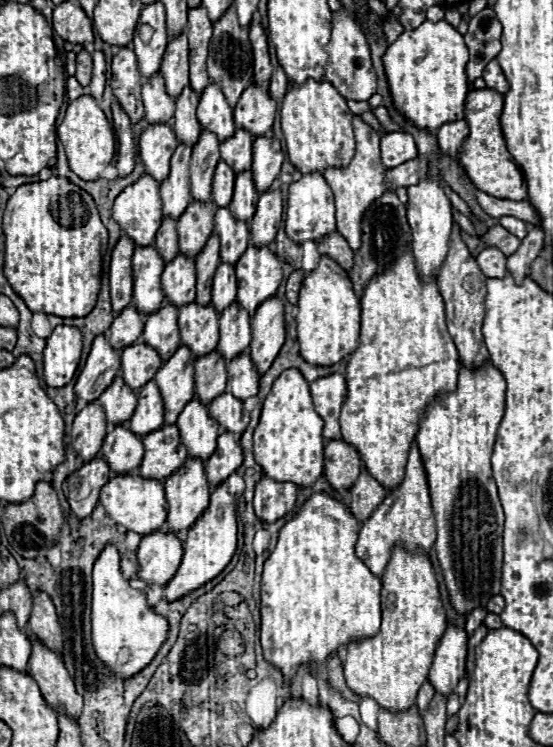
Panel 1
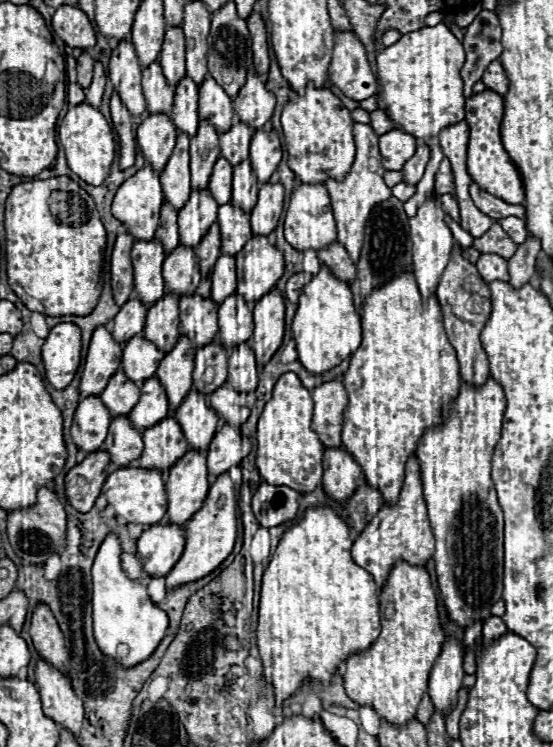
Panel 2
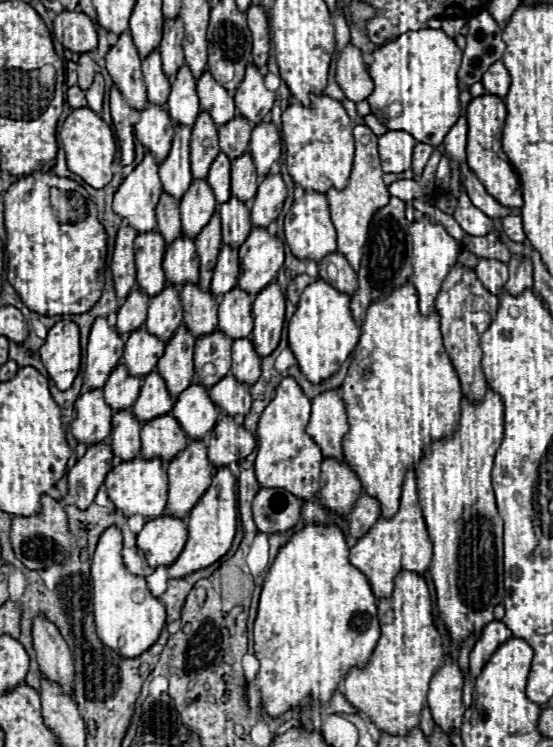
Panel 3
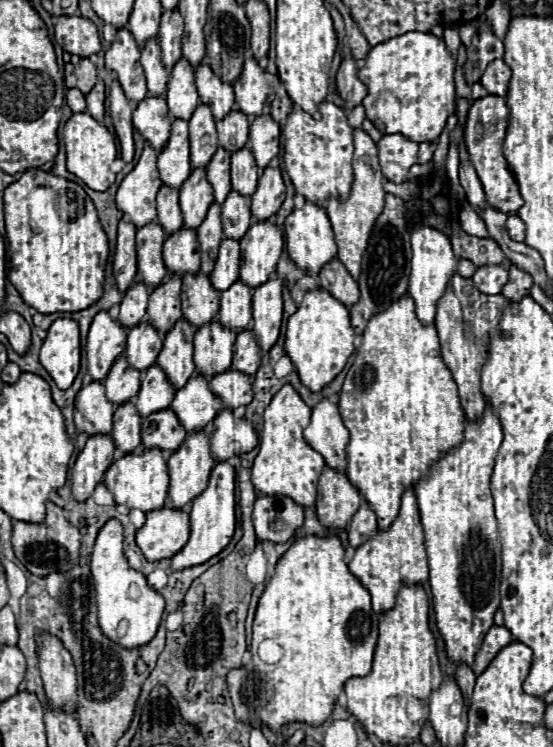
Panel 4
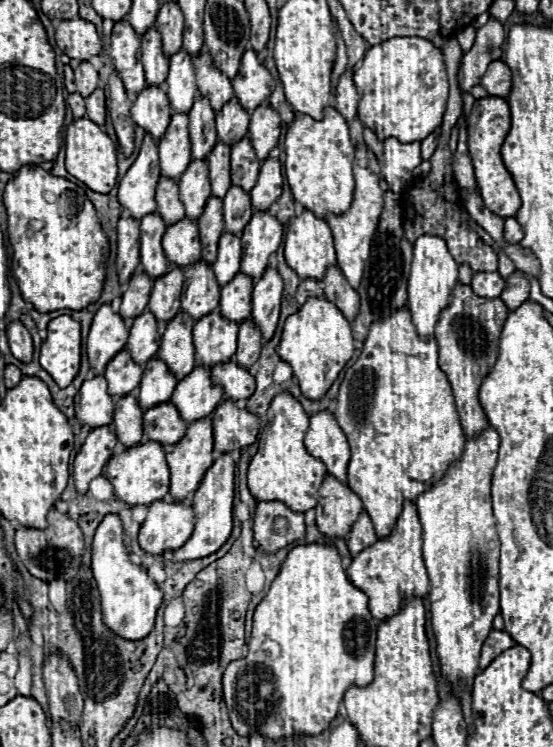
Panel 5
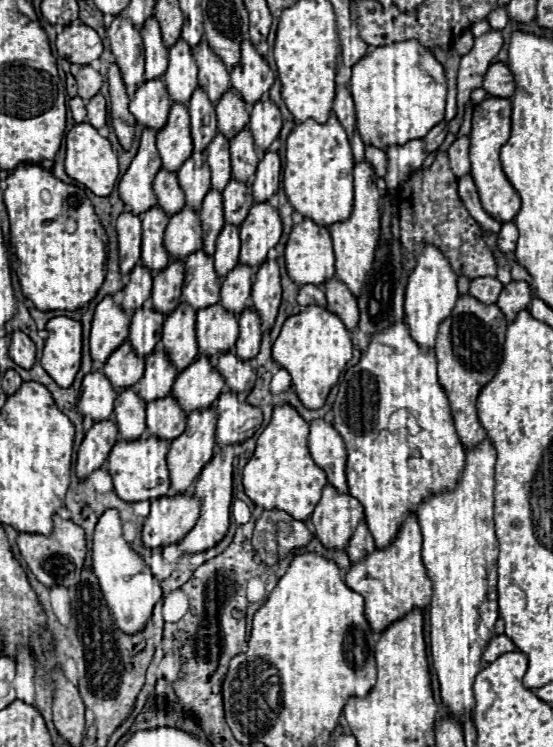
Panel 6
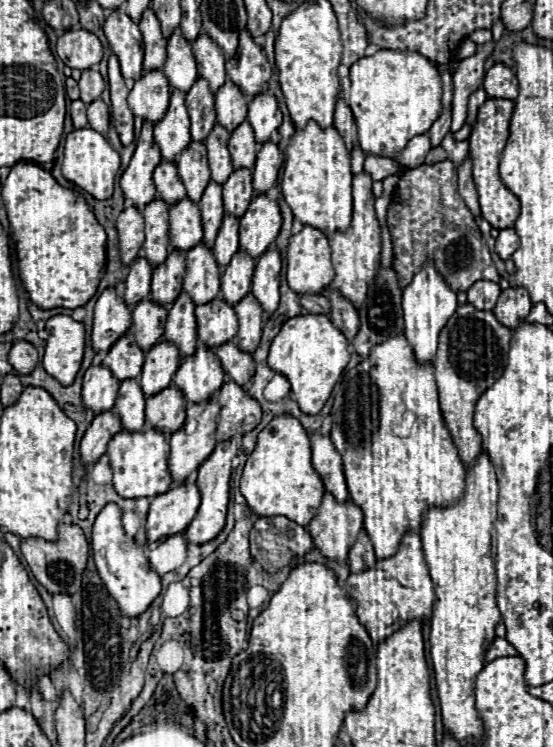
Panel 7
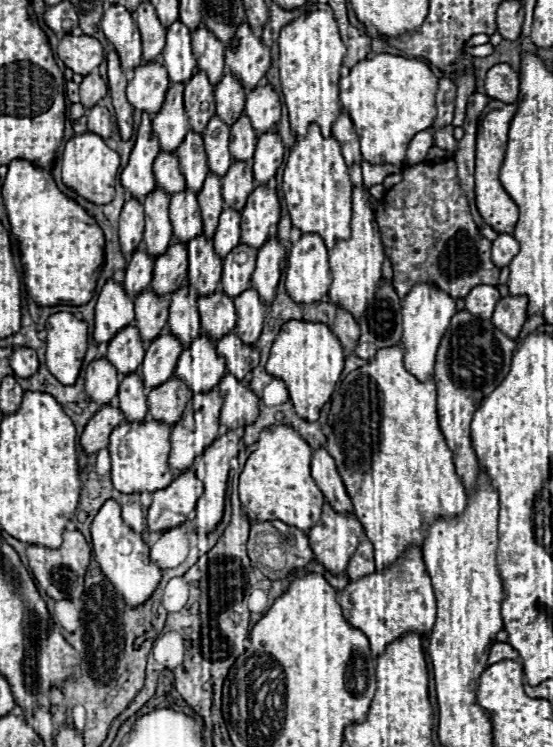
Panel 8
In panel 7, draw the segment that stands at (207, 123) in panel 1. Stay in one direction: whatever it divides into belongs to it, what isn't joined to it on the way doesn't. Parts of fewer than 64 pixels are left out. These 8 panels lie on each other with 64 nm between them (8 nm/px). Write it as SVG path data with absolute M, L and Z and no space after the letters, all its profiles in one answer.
M200 34L192 42L192 50L194 50L196 62L198 62L198 76L206 78L210 84L210 92L216 94L220 90L220 86L226 82L222 50L206 34Z

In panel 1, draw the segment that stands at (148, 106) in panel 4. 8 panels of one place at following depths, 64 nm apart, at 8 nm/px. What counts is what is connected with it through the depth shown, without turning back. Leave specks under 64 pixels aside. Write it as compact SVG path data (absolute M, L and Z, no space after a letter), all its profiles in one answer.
M168 124L148 126L142 132L138 146L146 174L162 184L170 174L170 158L178 146L174 130Z

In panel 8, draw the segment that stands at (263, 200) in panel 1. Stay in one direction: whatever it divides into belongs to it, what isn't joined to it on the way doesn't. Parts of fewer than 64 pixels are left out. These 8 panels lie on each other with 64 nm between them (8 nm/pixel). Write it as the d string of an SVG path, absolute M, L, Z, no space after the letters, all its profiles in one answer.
M266 132L258 138L256 152L254 152L254 182L268 184L274 176L276 170L280 168L284 158L284 144L278 134Z

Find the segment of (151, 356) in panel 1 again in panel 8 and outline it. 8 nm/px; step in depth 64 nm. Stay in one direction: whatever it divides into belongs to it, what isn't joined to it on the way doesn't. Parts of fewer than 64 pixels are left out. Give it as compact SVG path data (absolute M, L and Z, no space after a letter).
M144 290L136 300L134 300L134 310L136 310L136 328L140 332L142 342L152 342L154 338L160 336L160 332L166 326L168 320L168 308L170 308L170 298L156 296L152 290Z

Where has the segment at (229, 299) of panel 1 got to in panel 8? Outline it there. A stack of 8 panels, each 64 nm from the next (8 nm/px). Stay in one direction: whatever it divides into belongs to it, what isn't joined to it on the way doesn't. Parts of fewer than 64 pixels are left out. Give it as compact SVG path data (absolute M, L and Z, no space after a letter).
M226 208L220 214L220 224L214 234L216 254L220 258L226 258L226 254L230 254L230 250L234 250L234 246L240 244L238 238L240 238L240 214L236 210Z

